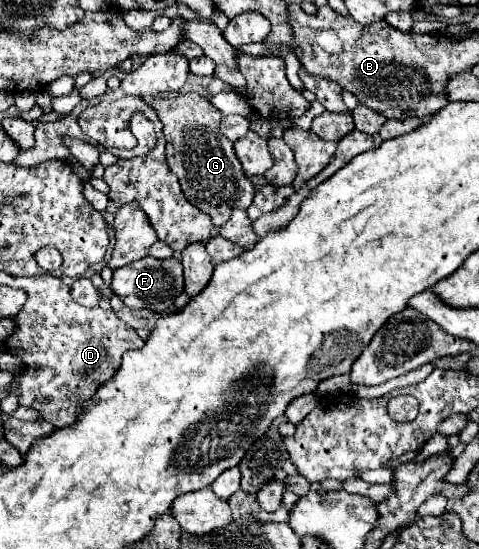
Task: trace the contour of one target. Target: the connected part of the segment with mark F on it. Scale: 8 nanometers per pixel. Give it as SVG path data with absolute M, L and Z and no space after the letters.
M143 257L139 261L133 261L131 265L119 267L113 271L111 289L115 295L121 297L121 301L129 309L151 309L151 311L171 311L173 299L179 291L183 291L183 267L181 261L175 257L169 259L155 259L155 257Z

